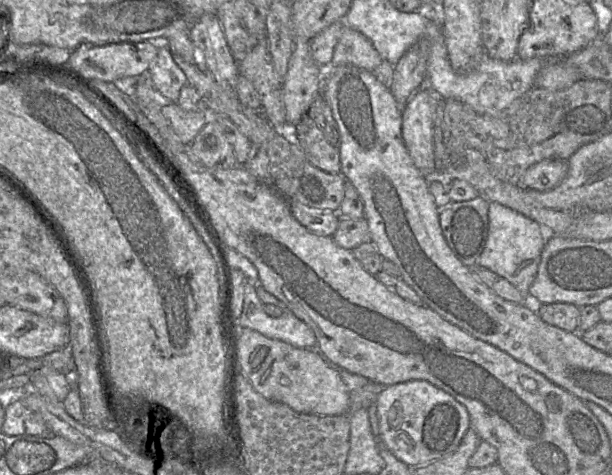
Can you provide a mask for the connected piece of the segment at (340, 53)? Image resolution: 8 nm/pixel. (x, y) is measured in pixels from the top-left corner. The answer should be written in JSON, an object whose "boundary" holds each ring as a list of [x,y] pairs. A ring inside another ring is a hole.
{"boundary":[[[345,24],[335,46],[331,67],[351,64],[373,72],[382,58],[372,42],[359,31]]]}

